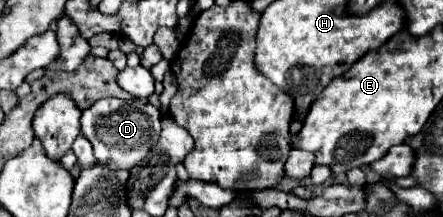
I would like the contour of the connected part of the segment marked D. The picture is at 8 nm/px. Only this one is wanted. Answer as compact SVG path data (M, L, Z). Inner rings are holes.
M104 98L82 112L82 136L86 136L92 142L96 160L104 168L110 170L132 168L136 166L136 162L140 162L140 158L148 154L148 150L160 138L160 110L152 106L148 100Z

